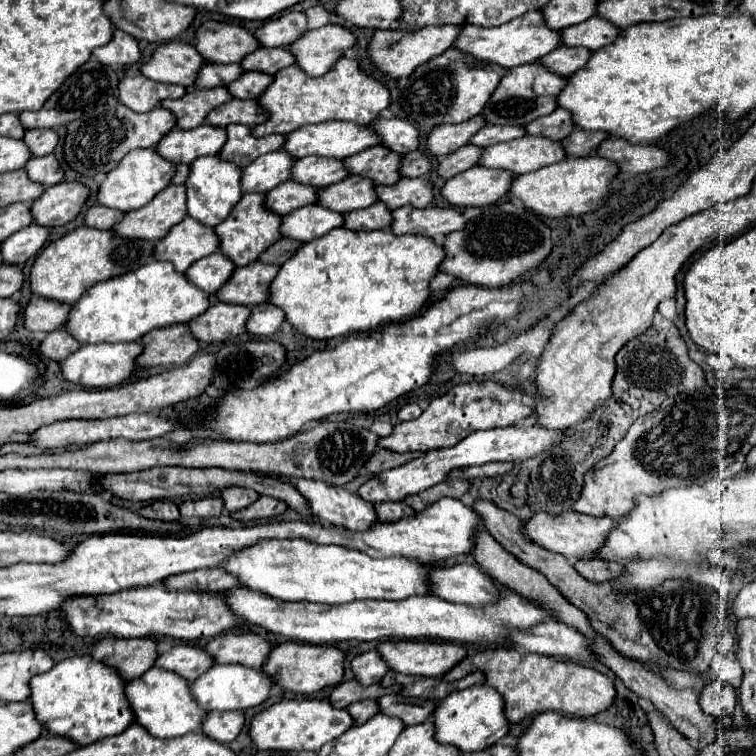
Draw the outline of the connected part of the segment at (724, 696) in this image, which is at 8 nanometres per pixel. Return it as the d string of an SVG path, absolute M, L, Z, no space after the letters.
M714 681L710 683L710 687L706 685L706 689L700 695L702 711L706 711L706 715L714 715L714 719L730 717L734 705L736 705L736 693L732 693L732 685L722 681Z

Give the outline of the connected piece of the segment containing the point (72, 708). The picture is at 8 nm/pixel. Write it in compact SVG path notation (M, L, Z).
M88 655L60 661L50 671L32 677L28 701L48 735L66 737L76 745L90 745L102 737L118 735L134 721L120 675Z

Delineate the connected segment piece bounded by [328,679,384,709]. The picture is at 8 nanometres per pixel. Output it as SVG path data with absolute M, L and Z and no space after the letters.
M354 679L352 681L344 681L344 683L338 683L334 689L332 689L332 695L328 695L328 701L332 703L332 707L338 707L338 709L344 709L348 707L350 703L356 703L356 701L362 701L362 699L378 699L384 695L384 689L380 685L372 685L372 687L362 687L358 685Z

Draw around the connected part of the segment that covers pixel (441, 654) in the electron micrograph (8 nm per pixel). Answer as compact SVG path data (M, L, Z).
M384 641L376 651L392 671L418 677L442 677L466 655L462 645L446 641Z

